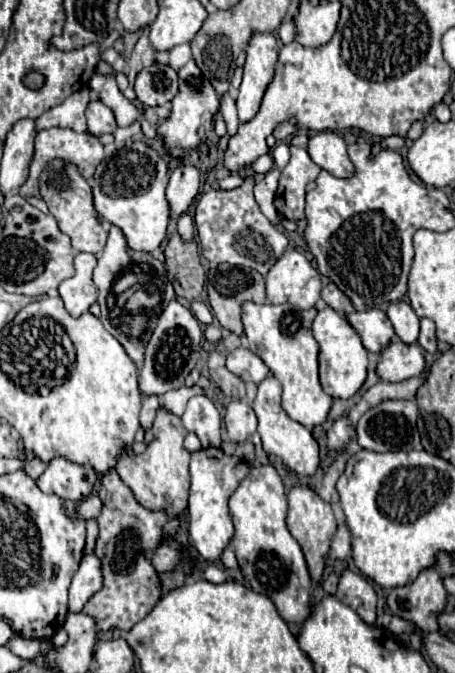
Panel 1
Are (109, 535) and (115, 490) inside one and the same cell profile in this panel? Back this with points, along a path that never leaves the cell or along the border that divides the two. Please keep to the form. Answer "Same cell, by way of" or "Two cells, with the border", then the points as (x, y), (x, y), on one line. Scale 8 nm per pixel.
Same cell, by way of (122, 514)

